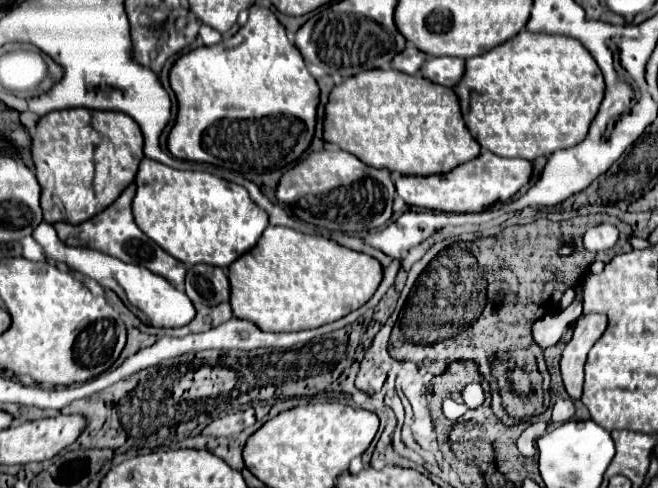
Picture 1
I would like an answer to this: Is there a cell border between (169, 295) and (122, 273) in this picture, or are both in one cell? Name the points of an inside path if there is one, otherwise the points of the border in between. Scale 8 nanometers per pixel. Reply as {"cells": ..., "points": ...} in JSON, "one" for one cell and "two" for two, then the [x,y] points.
{"cells":"one","points":[[160,288],[126,282]]}

